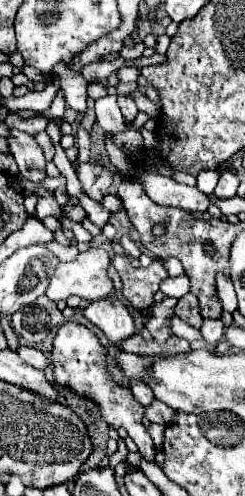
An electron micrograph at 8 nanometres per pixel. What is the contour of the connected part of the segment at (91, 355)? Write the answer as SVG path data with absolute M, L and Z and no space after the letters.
M64 323L60 329L58 329L58 335L54 337L54 347L52 347L52 365L54 365L54 377L60 385L66 385L70 387L76 395L82 395L86 399L92 399L104 421L118 429L118 427L124 427L128 431L128 435L134 439L134 443L138 445L138 451L140 455L146 459L146 461L154 461L154 455L156 455L156 449L154 449L154 443L146 431L146 427L142 425L142 417L144 417L144 407L136 403L136 399L132 397L130 389L124 389L124 387L118 387L108 371L106 371L106 355L104 355L104 347L100 345L100 341L96 339L96 335L86 329L84 325L80 323Z

